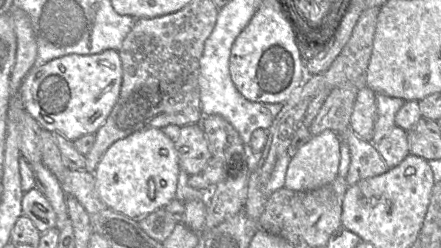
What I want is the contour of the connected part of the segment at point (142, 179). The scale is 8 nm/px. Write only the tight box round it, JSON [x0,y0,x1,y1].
[94,129,180,219]

